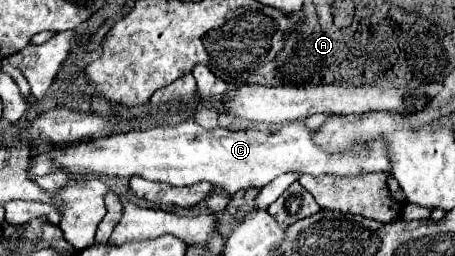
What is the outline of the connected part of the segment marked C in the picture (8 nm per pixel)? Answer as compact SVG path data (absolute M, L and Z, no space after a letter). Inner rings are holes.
M291 120L281 124L267 124L267 128L247 130L205 130L197 122L181 122L173 128L133 130L125 134L107 134L85 144L69 146L63 150L51 150L35 158L31 172L49 174L59 168L73 174L113 174L113 176L143 176L171 186L191 186L197 182L211 182L215 188L229 192L231 196L241 188L263 188L277 176L287 172L309 176L361 176L373 172L391 174L389 148L383 138L369 144L353 144L343 154L327 154L313 140L315 130L309 130L305 120Z

